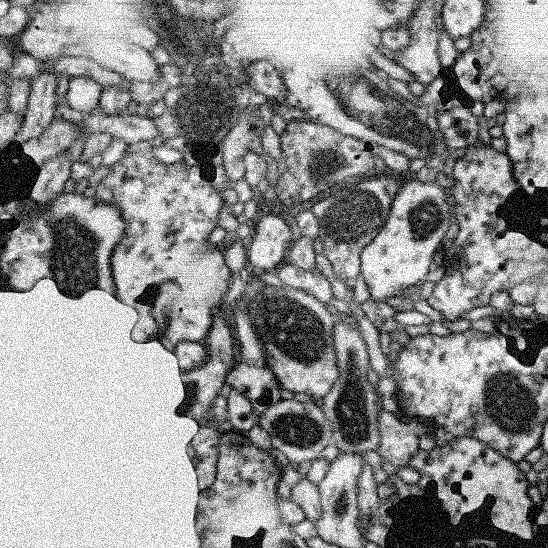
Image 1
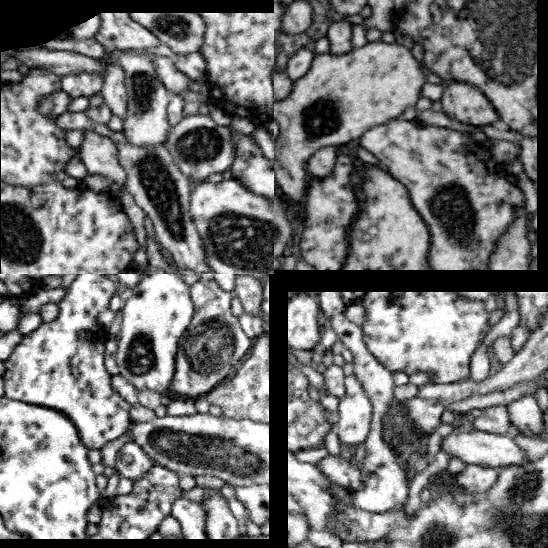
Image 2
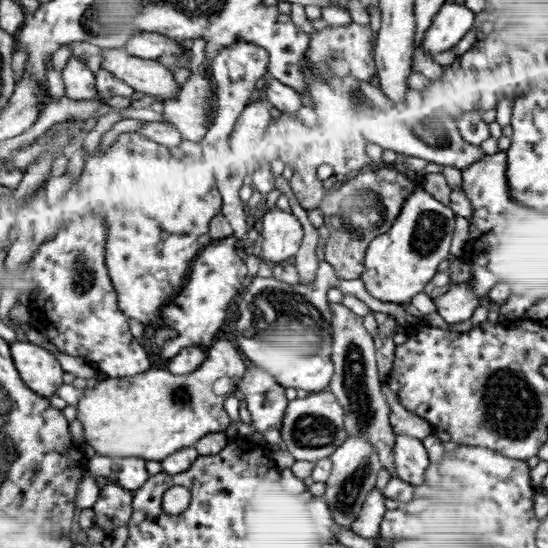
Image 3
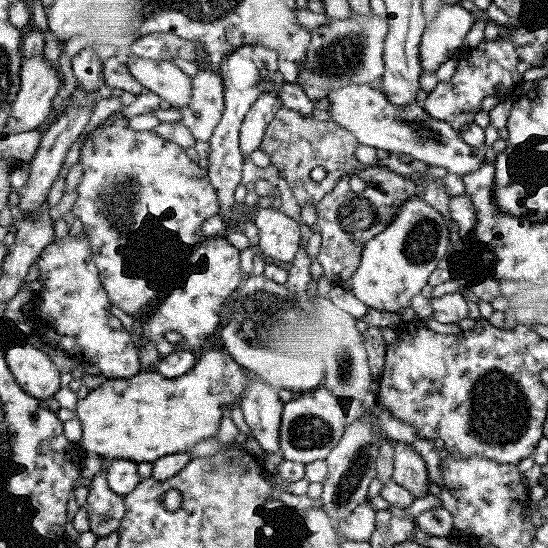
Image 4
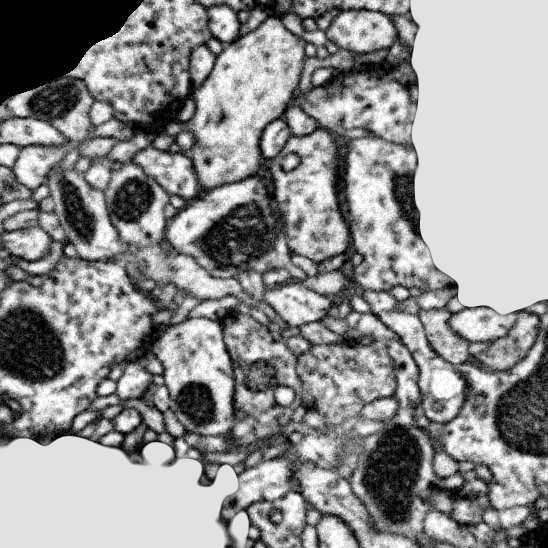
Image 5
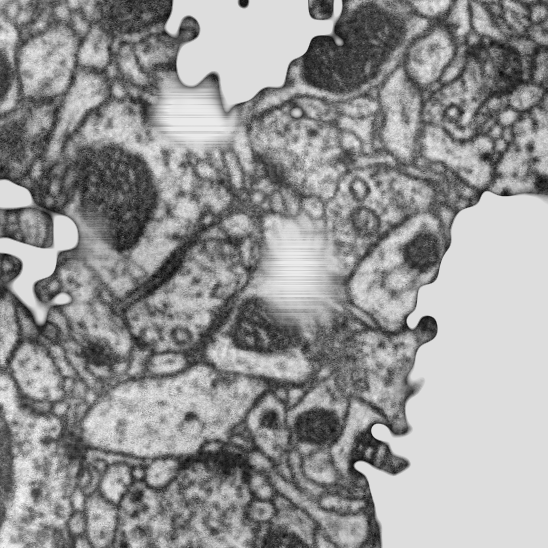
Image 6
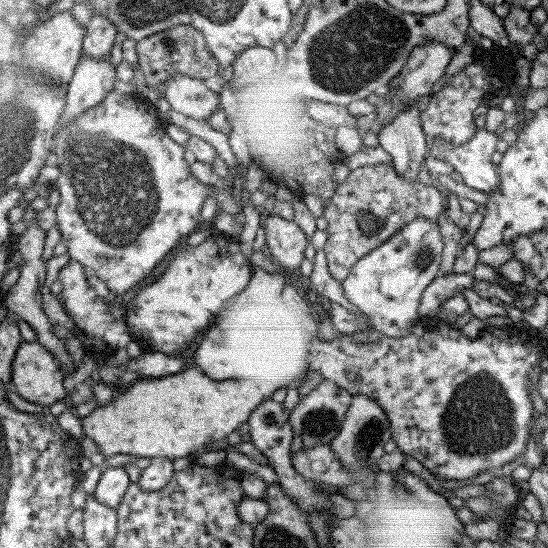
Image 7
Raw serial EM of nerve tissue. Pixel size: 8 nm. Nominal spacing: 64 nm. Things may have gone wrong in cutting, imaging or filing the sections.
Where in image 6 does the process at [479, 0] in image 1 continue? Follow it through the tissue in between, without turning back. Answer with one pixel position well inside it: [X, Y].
[425, 62]

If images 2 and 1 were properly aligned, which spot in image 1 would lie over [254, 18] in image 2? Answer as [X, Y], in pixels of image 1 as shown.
[212, 536]

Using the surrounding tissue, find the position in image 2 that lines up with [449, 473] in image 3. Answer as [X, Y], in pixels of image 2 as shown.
[52, 146]

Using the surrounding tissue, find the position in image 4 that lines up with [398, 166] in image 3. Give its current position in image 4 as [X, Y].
[392, 168]

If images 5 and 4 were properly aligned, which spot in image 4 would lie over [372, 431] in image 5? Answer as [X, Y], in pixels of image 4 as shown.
[327, 97]

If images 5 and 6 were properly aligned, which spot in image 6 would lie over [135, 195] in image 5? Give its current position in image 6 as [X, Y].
[307, 431]

